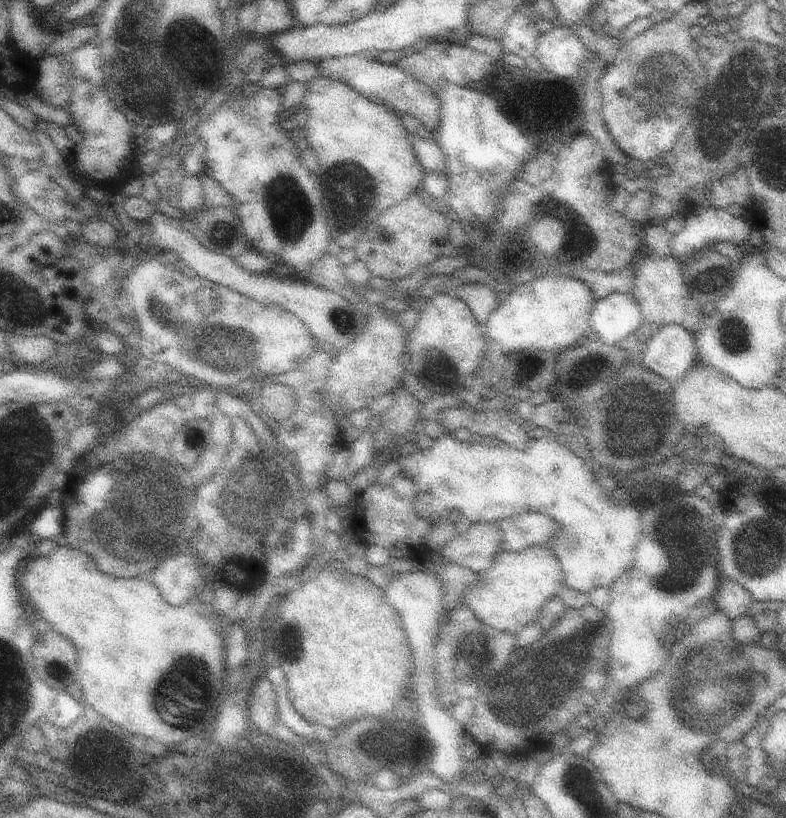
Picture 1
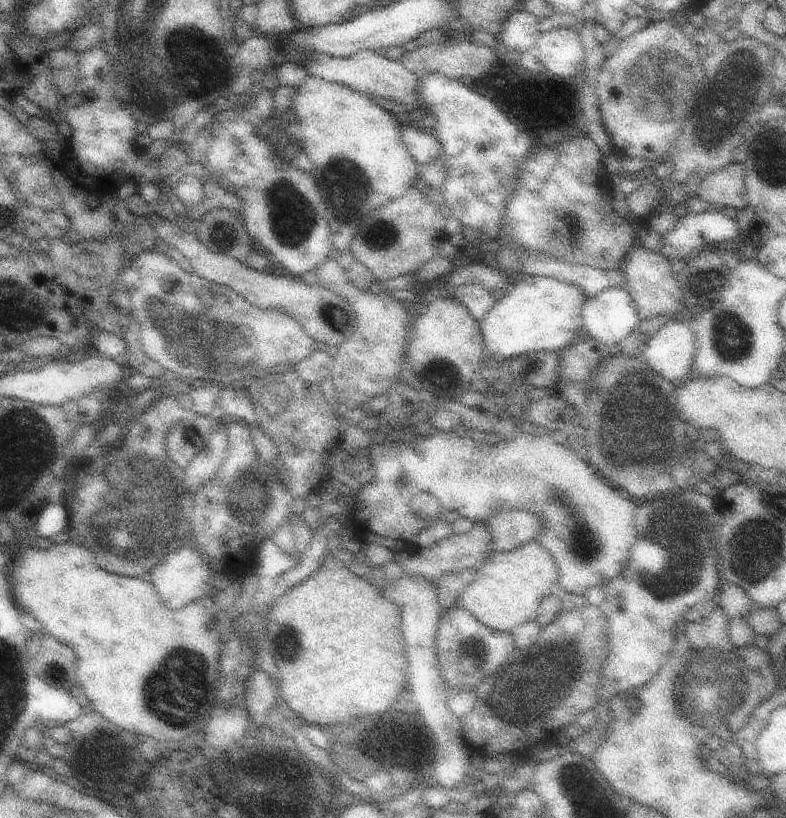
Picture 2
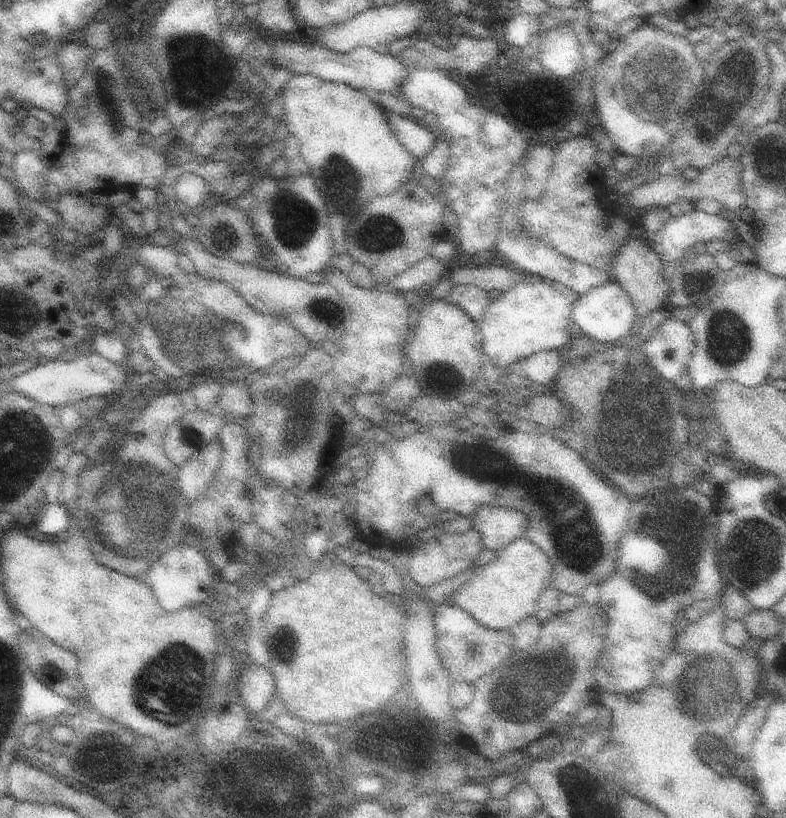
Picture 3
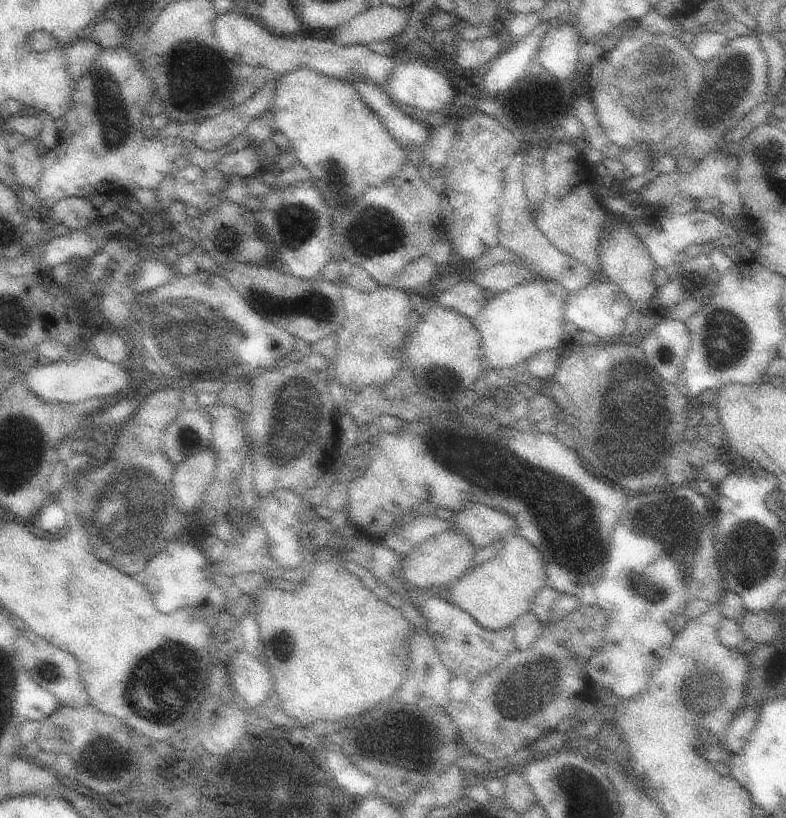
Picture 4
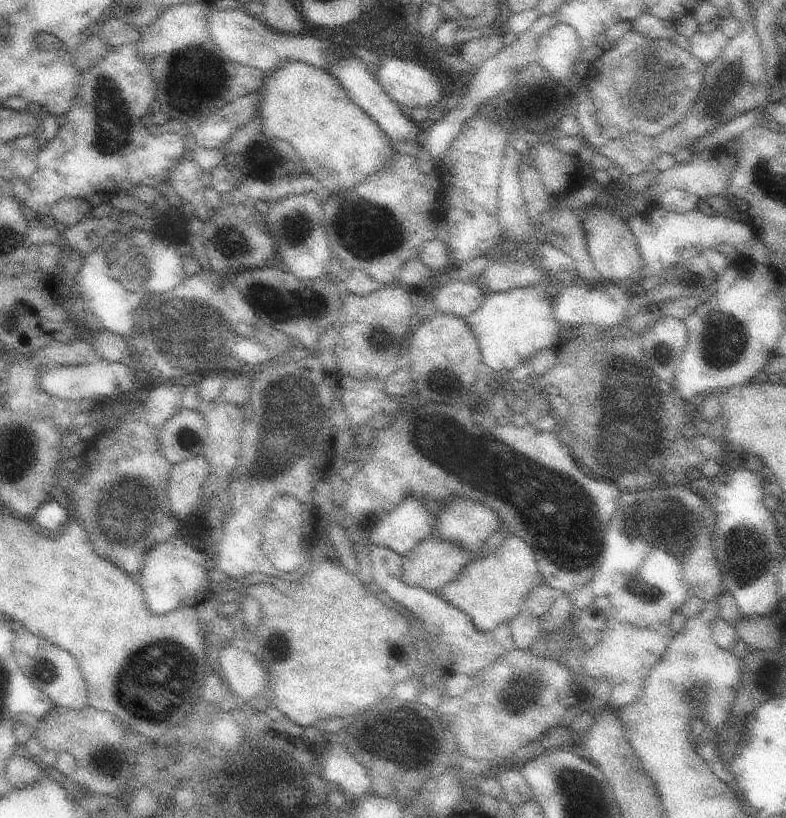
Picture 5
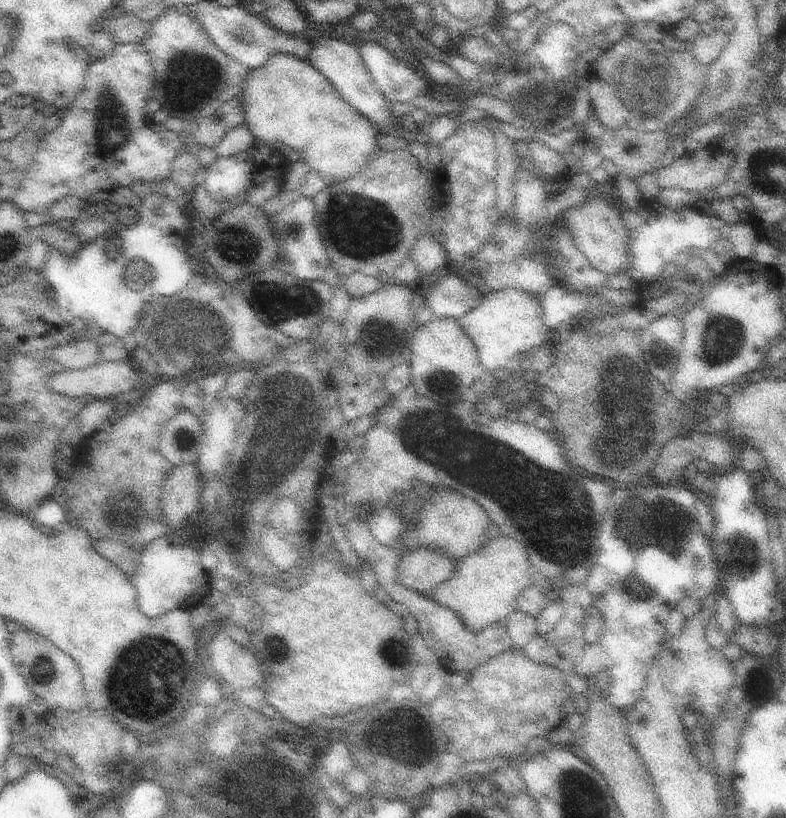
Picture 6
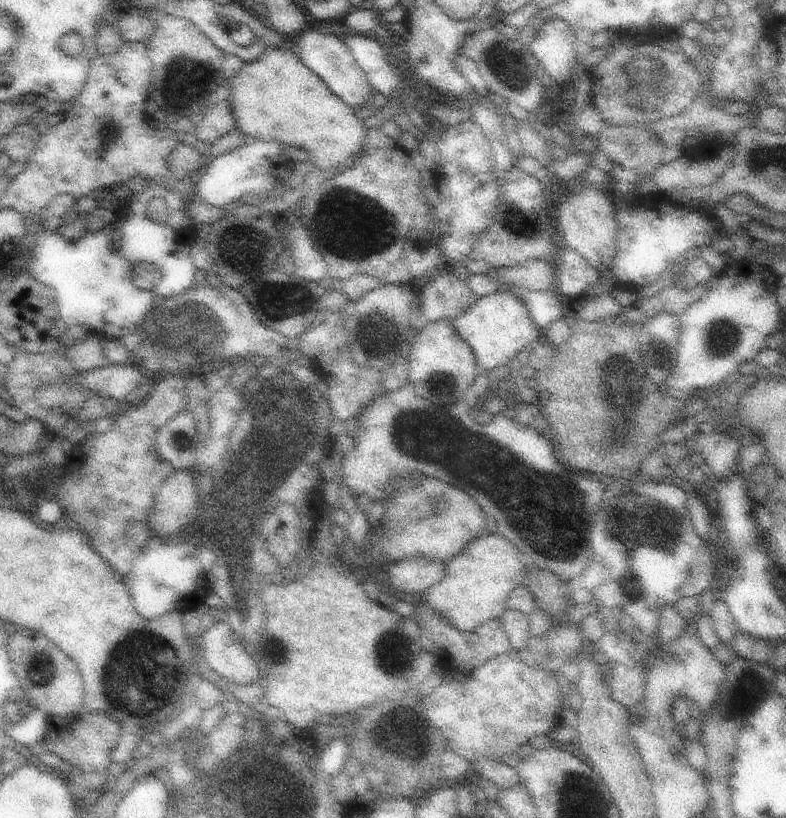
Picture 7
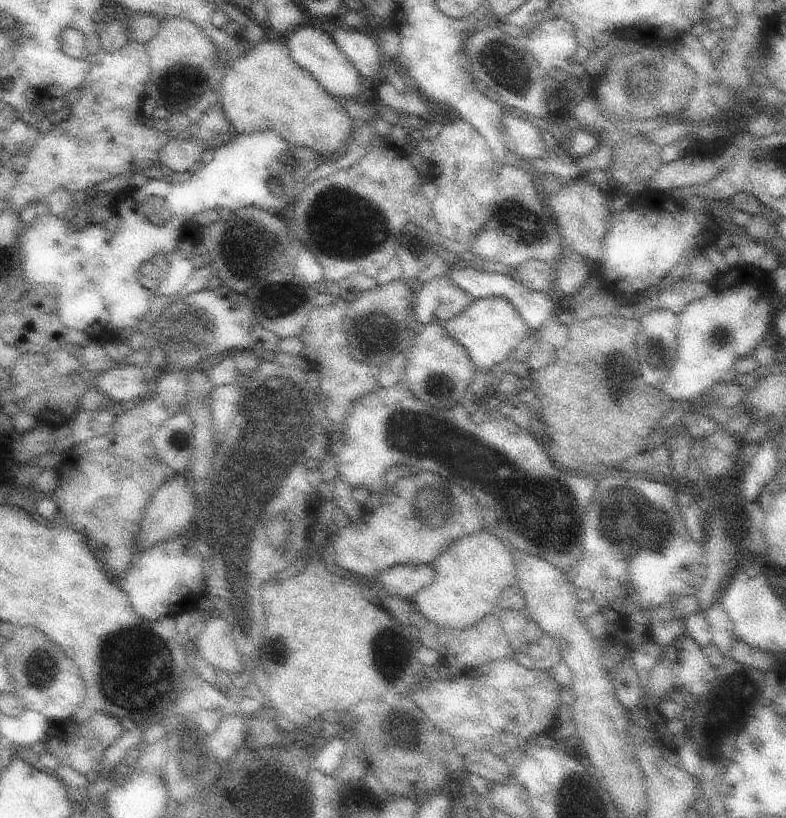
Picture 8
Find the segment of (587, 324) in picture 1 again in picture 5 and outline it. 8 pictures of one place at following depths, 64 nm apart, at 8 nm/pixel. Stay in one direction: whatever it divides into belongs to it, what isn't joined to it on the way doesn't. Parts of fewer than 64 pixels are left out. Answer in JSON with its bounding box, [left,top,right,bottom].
[467,282,563,370]

